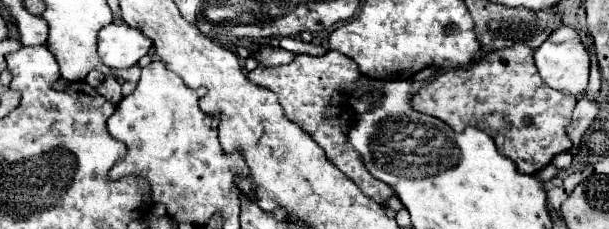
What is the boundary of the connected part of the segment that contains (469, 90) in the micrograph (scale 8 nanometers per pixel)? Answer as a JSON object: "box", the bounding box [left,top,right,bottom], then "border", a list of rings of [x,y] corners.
{"box":[412,45,576,173],"border":[[[526,45],[486,53],[470,67],[446,71],[424,83],[412,97],[412,105],[420,113],[442,119],[454,131],[464,131],[468,125],[482,129],[494,139],[498,153],[512,159],[520,173],[538,173],[558,153],[572,149],[564,125],[570,123],[576,99],[548,87],[532,55],[534,51]]]}

